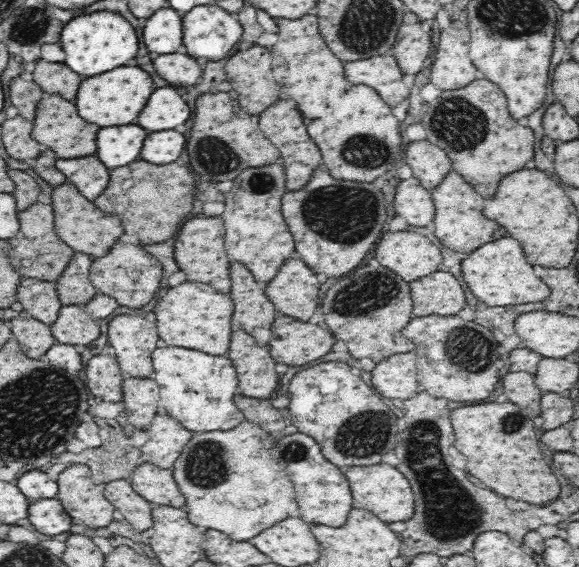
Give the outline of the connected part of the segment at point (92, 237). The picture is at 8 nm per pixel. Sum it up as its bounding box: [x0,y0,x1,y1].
[52,183,123,257]

